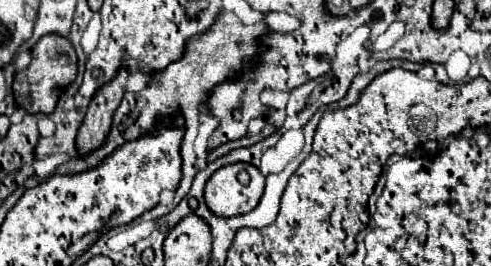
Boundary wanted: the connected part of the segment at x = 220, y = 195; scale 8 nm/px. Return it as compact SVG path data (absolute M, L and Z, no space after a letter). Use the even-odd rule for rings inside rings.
M231 163L217 169L205 185L207 207L219 217L235 217L249 213L257 207L265 189L263 173L249 163ZM239 171L247 171L251 181L241 185L237 181Z

